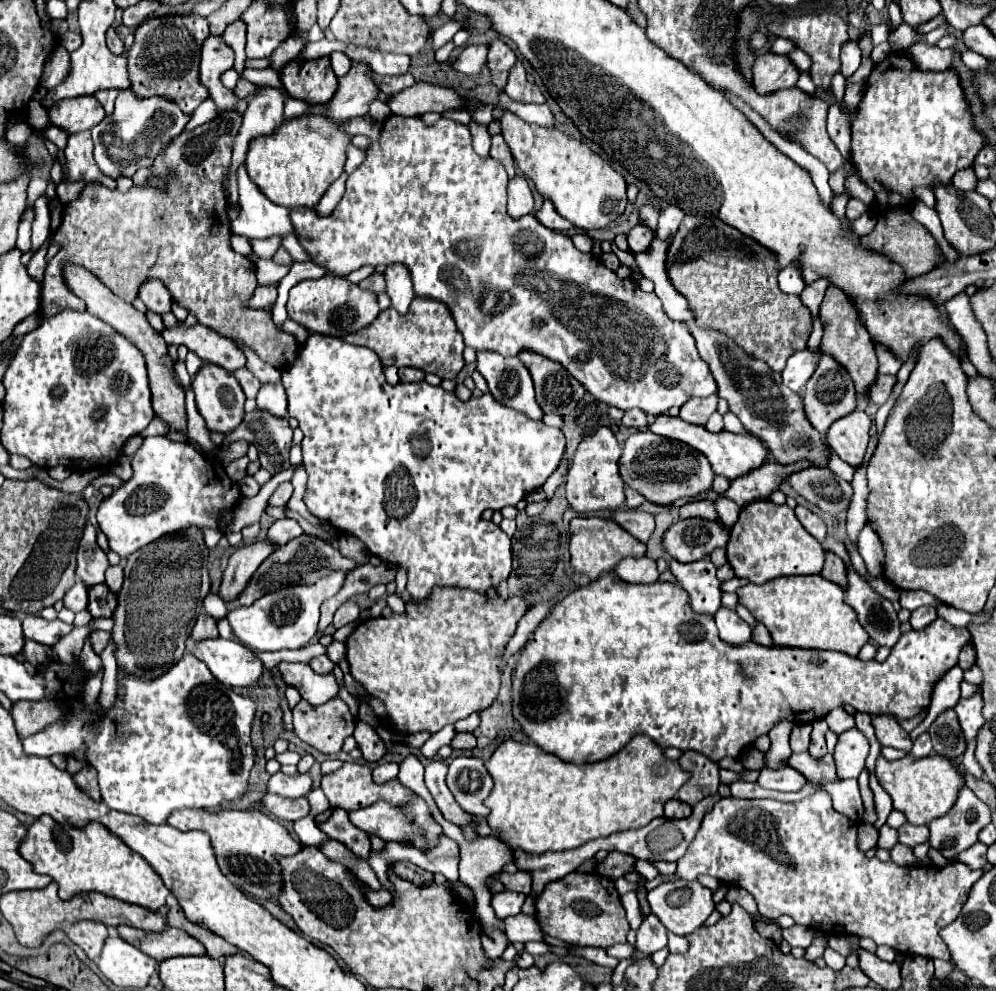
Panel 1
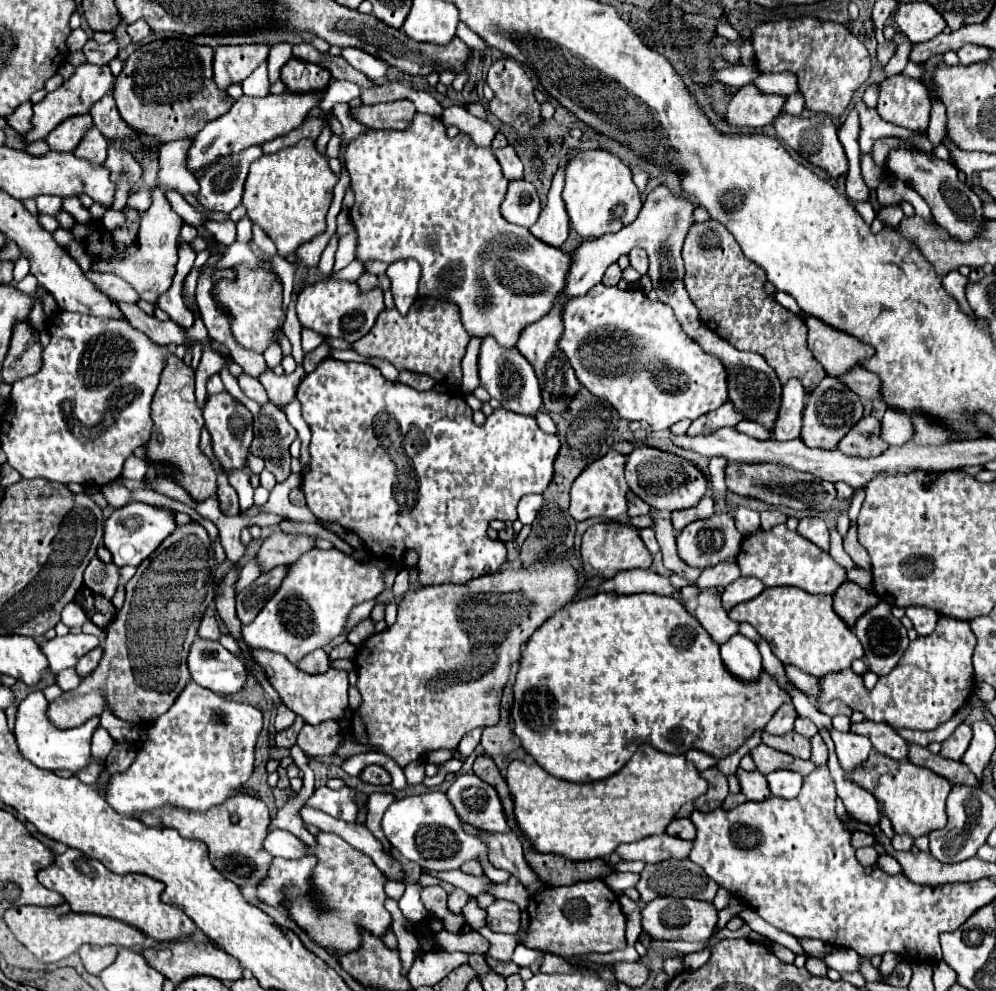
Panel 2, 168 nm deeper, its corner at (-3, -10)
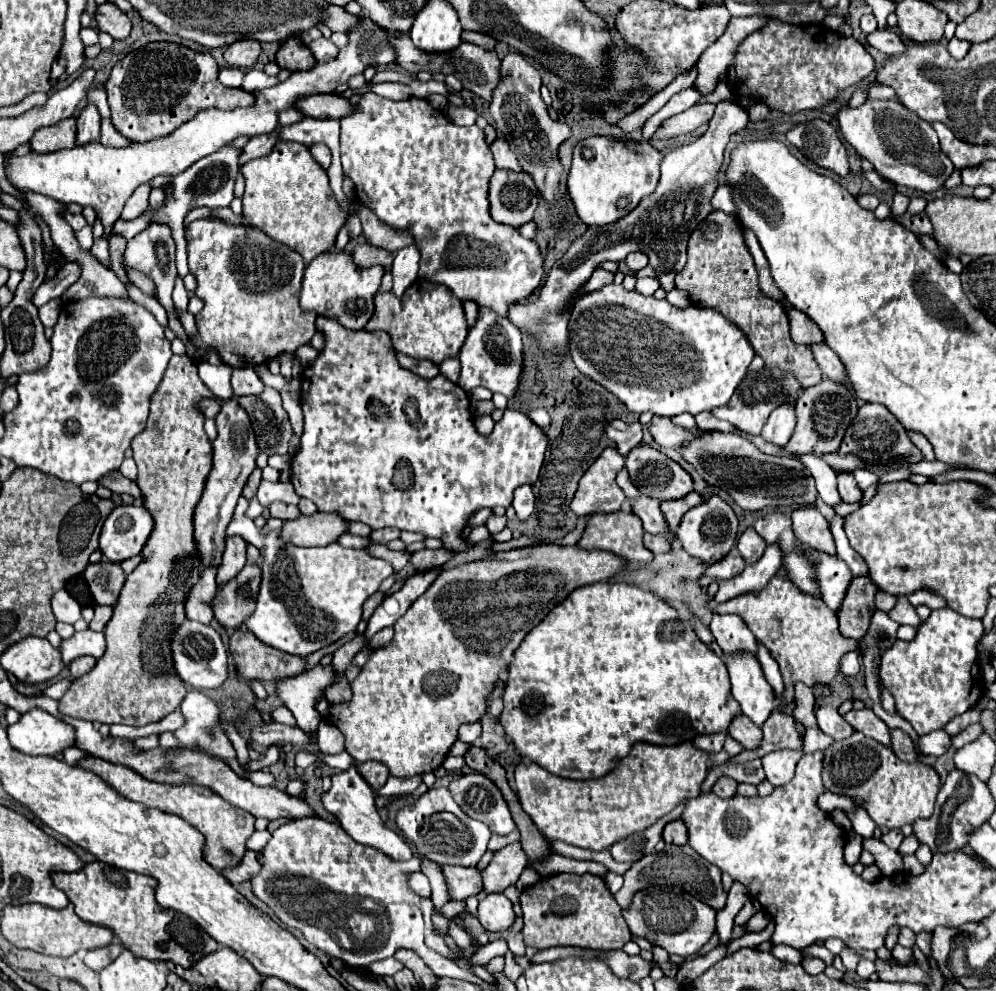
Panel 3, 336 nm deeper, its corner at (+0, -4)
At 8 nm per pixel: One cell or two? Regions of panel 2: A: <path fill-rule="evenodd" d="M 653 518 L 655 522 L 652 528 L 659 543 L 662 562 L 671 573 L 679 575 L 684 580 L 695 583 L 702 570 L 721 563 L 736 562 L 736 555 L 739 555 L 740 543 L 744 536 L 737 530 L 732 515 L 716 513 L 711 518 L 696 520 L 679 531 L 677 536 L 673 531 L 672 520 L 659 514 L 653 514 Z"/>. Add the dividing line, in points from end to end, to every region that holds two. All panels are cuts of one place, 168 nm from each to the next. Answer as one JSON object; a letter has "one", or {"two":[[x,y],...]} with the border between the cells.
{"A":{"two":[[676,536],[675,546],[677,555],[689,566],[697,567],[701,571]]}}

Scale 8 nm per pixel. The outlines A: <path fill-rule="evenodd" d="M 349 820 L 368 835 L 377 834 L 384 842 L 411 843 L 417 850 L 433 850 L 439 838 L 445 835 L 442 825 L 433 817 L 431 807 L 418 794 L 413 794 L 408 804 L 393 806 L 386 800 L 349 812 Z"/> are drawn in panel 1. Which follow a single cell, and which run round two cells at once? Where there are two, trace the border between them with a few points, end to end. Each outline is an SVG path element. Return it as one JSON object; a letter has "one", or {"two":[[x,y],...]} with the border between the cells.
{"A":"one"}

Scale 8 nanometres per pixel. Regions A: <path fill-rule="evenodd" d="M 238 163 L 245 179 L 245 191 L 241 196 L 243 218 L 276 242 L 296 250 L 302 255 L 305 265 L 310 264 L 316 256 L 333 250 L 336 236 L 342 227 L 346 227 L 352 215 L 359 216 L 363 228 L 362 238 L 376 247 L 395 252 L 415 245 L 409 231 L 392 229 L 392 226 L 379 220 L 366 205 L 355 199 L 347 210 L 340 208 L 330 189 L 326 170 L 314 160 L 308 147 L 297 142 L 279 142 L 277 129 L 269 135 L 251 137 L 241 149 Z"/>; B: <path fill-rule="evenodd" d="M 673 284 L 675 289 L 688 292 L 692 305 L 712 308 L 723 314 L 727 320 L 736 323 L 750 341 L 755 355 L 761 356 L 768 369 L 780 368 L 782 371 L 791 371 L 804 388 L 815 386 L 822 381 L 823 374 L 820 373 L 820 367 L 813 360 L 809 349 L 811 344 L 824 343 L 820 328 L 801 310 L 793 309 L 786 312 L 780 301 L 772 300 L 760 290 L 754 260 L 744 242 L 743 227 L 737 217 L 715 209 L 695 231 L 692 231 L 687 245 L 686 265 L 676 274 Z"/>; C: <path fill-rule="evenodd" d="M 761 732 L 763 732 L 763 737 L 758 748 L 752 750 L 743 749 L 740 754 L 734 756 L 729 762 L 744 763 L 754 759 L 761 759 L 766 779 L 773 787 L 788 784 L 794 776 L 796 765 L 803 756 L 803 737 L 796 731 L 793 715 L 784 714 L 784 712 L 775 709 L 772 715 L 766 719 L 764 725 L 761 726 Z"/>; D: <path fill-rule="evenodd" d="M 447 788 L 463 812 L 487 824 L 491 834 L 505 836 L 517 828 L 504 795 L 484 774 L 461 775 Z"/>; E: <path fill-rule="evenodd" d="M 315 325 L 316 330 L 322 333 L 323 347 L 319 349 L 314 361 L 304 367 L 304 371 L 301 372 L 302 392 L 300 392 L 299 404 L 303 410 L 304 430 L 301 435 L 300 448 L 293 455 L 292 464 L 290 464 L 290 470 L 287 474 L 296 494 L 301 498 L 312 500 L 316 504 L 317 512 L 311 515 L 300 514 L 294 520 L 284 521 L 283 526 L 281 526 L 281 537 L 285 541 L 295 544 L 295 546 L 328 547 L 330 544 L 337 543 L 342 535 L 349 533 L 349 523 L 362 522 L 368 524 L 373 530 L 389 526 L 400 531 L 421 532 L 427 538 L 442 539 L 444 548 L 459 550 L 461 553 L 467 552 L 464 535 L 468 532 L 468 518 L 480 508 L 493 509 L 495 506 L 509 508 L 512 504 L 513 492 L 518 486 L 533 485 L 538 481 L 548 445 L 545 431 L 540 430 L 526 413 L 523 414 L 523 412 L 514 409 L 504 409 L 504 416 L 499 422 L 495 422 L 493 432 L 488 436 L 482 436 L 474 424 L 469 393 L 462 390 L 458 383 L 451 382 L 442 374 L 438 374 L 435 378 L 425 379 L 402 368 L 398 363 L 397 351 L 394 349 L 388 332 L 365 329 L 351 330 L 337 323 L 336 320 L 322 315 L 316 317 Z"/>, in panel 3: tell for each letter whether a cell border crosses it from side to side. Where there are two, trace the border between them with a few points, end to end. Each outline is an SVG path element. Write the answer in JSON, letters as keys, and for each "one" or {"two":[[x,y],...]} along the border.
{"A":{"two":[[279,142],[273,146],[269,153],[250,159],[241,167]]},"B":{"two":[[787,312],[789,336],[796,343],[809,346]]},"C":{"two":[[802,751],[800,749],[788,748],[776,749],[770,751],[761,759]]},"D":"one","E":{"two":[[317,511],[336,511],[349,522]]}}

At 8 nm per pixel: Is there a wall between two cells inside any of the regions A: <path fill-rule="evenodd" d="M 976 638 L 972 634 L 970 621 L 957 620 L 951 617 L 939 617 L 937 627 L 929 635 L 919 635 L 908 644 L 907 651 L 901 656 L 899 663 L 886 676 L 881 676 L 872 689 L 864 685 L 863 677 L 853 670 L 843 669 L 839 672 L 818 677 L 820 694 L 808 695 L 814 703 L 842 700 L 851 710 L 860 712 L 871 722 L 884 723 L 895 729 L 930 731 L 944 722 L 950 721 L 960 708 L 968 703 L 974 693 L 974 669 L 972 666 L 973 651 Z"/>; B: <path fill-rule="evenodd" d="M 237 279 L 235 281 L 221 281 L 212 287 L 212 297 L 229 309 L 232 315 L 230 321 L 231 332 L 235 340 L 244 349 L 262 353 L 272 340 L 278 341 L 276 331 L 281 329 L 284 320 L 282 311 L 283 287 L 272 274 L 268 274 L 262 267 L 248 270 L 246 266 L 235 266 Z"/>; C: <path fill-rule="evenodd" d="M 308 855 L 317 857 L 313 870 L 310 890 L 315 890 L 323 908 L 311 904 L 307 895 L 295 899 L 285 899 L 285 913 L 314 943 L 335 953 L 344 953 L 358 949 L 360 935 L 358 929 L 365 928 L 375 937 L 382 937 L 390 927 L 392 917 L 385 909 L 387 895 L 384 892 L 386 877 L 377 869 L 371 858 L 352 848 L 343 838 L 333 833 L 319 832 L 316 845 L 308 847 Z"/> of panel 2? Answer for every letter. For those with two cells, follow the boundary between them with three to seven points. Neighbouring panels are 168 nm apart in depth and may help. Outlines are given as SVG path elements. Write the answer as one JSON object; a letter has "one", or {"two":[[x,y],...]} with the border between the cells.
{"A":"one","B":"one","C":"one"}

